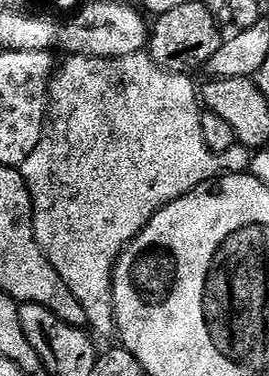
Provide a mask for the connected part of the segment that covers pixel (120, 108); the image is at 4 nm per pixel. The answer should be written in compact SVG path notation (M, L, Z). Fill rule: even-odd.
M141 52L121 58L88 58L85 54L74 54L65 57L63 61L59 63L58 69L53 73L52 85L48 88L48 108L42 140L38 144L38 148L34 148L34 152L30 152L30 156L26 156L26 160L18 169L32 197L32 223L42 252L48 257L50 264L58 272L58 276L62 276L66 288L70 288L70 292L74 292L78 304L82 304L82 308L86 311L91 333L97 339L115 339L118 331L116 313L114 312L114 296L112 295L112 273L121 254L143 232L146 224L163 206L169 206L174 200L181 198L183 194L190 193L203 182L211 182L222 174L245 173L252 165L253 151L249 150L247 146L236 143L221 154L210 152L210 148L206 148L206 140L202 140L202 120L200 119L202 102L198 97L198 86L192 83L193 79L189 75L166 72L158 64L154 64L154 60L149 58L147 53Z

